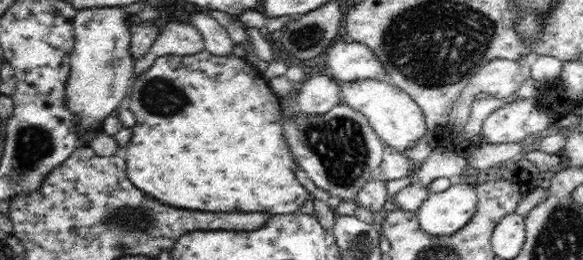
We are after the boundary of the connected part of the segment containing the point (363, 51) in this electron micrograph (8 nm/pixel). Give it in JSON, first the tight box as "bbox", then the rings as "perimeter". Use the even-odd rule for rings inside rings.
{"bbox":[324,40,387,83],"perimeter":[[[335,40],[324,52],[324,64],[336,81],[348,83],[367,78],[387,77],[383,65],[366,44]]]}

